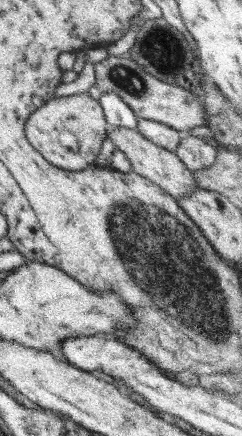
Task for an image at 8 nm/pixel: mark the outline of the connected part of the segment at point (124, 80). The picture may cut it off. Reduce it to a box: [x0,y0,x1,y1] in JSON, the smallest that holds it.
[95,55,208,135]

